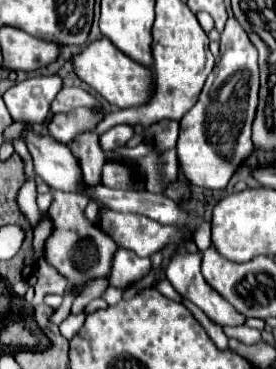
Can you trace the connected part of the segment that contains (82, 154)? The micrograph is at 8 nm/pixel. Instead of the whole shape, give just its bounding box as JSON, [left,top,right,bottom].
[71,132,105,188]

